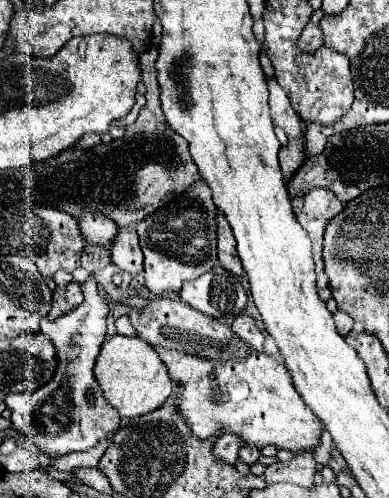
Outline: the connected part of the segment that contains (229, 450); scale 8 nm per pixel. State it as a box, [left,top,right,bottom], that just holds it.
[213,436,239,466]

